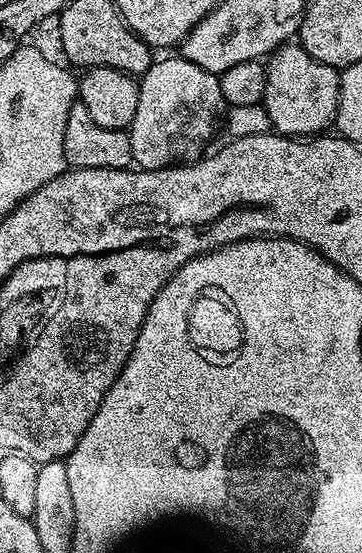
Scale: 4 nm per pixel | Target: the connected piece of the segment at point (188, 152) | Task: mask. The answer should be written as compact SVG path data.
M181 56L164 60L160 58L150 66L148 72L141 75L138 91L140 99L137 112L132 124L128 127L128 133L134 163L139 169L166 169L167 166L182 161L197 159L207 149L205 146L213 136L216 124L217 122L219 124L226 110L217 74L210 74L204 68L192 64Z

